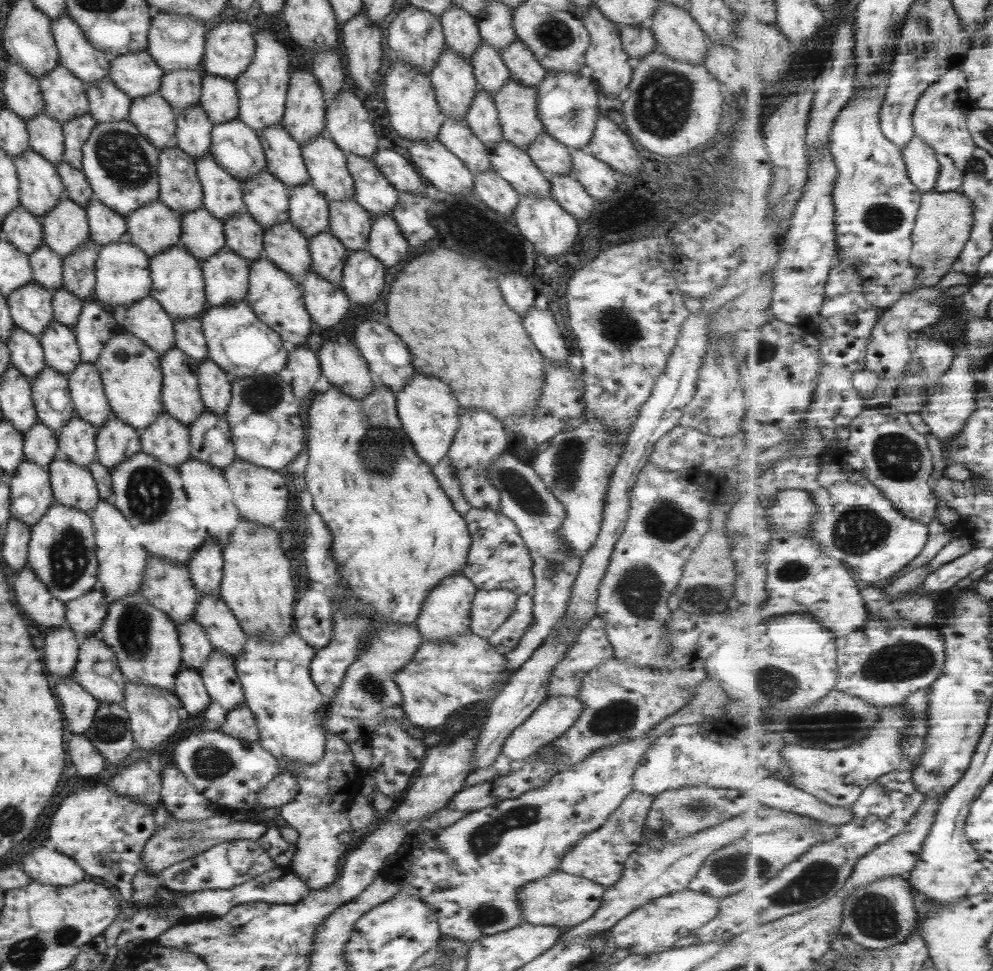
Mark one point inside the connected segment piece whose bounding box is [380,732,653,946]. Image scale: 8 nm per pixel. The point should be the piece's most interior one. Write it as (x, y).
(467, 873)

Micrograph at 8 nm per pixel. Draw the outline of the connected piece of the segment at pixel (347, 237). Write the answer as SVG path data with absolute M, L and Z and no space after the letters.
M353 198L349 201L331 201L327 206L327 231L341 242L347 252L365 251L372 222L371 214L353 201Z

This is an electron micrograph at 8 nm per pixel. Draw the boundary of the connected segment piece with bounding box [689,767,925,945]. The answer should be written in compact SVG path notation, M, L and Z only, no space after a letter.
M903 767L898 771L879 776L865 790L861 790L861 796L851 808L854 817L847 824L838 826L839 834L835 840L813 845L811 850L788 864L761 888L745 888L727 898L720 898L714 918L703 924L701 929L691 932L689 936L699 938L695 945L709 944L717 940L725 941L751 927L759 928L785 916L821 906L844 889L845 883L852 877L861 858L875 850L877 846L906 832L909 823L924 803L925 795L917 791L910 768Z

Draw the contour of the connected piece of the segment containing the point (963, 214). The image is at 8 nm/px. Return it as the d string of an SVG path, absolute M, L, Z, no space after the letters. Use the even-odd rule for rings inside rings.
M960 190L955 192L935 192L923 194L920 211L917 214L916 227L912 233L913 252L910 257L912 265L917 268L916 284L933 286L941 282L951 264L964 252L973 234L975 223L975 207L973 201L963 195ZM935 255L941 255L937 257Z

